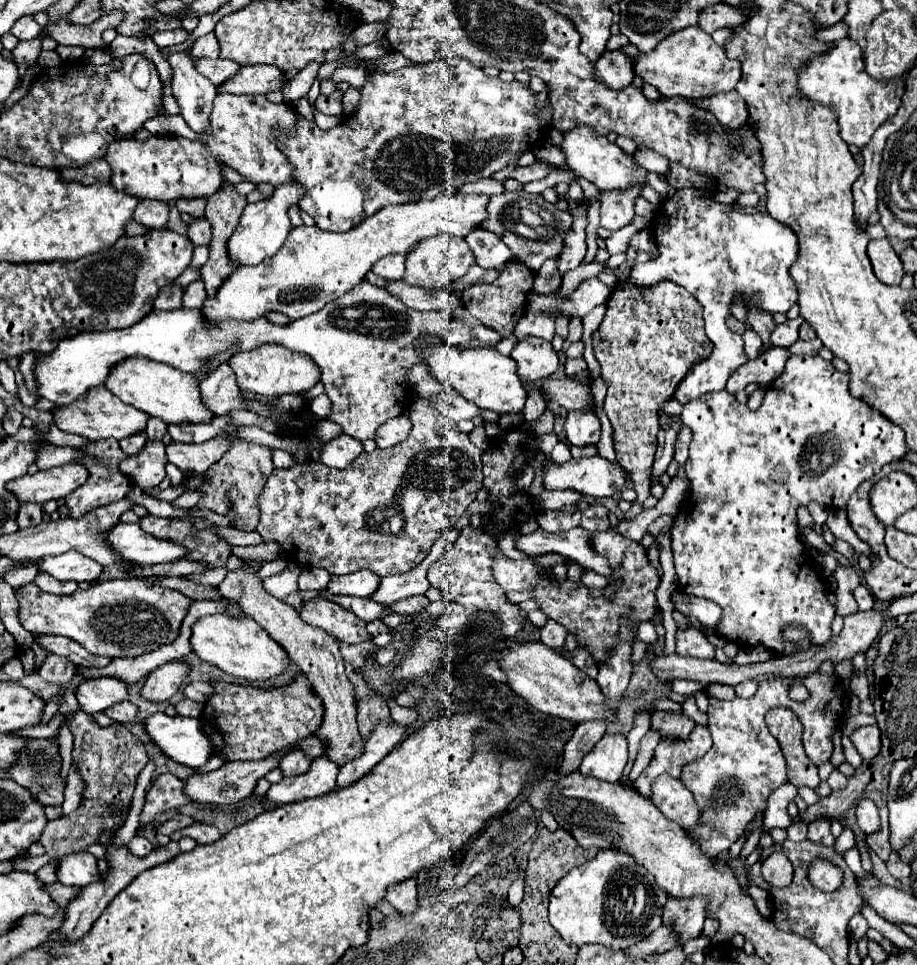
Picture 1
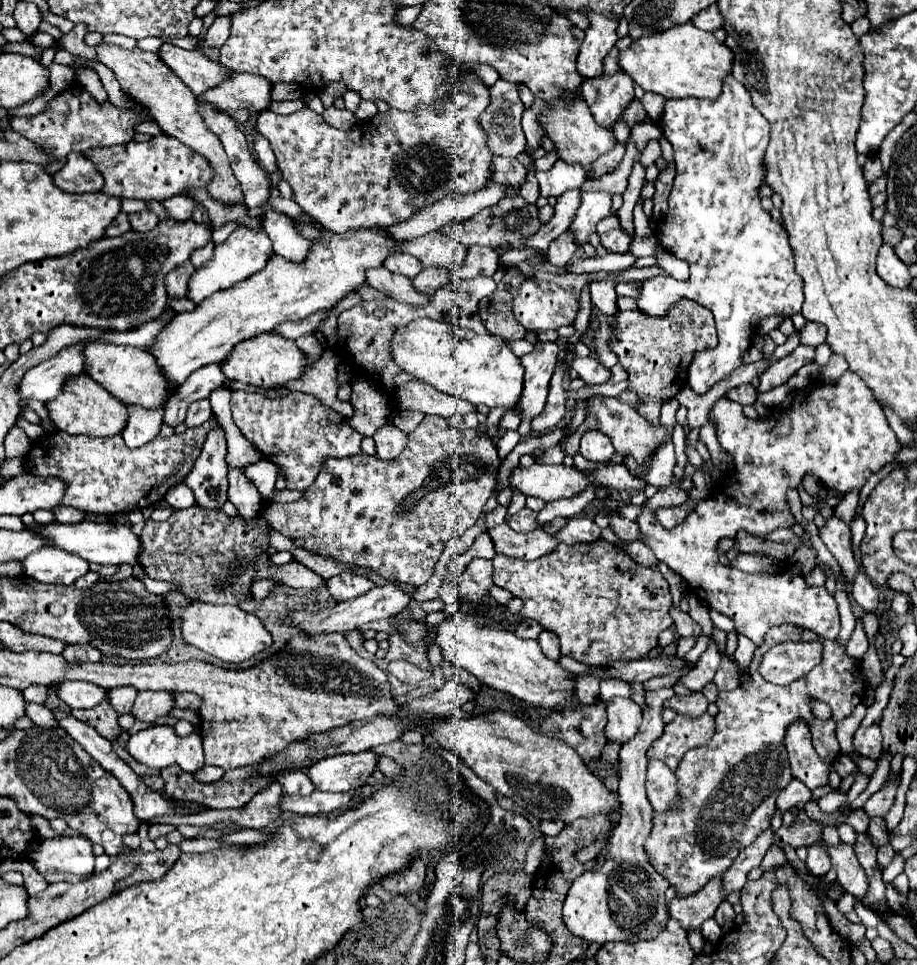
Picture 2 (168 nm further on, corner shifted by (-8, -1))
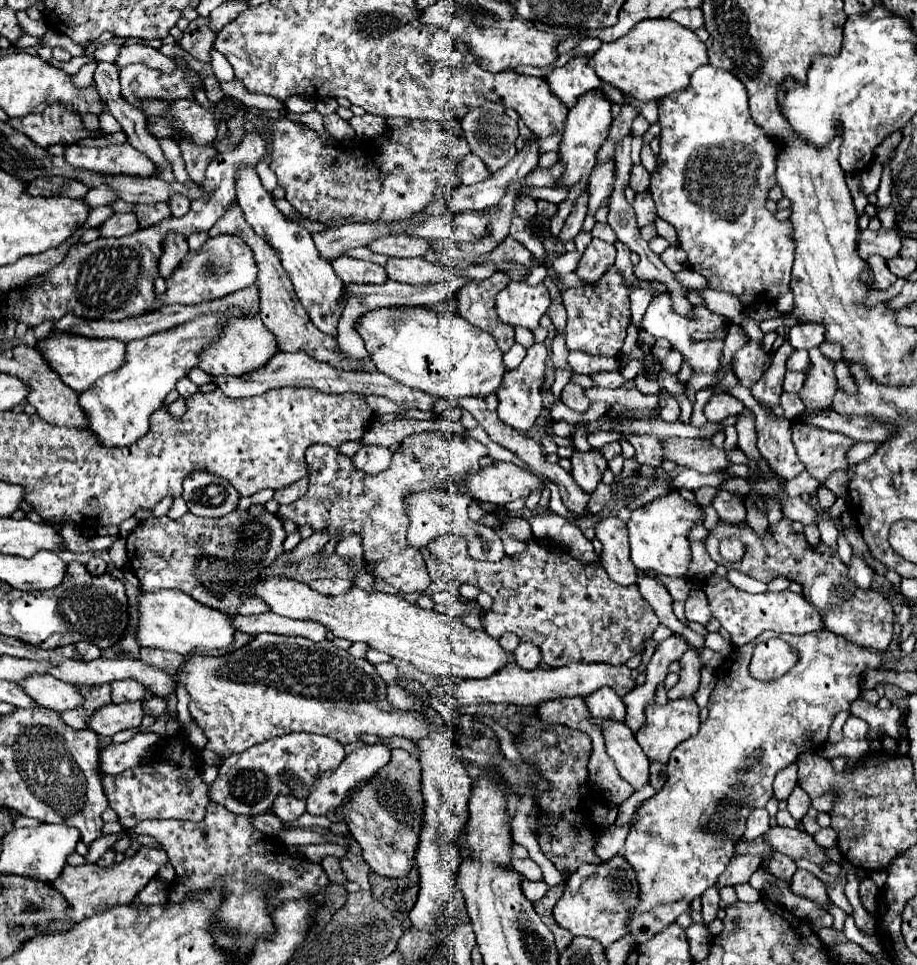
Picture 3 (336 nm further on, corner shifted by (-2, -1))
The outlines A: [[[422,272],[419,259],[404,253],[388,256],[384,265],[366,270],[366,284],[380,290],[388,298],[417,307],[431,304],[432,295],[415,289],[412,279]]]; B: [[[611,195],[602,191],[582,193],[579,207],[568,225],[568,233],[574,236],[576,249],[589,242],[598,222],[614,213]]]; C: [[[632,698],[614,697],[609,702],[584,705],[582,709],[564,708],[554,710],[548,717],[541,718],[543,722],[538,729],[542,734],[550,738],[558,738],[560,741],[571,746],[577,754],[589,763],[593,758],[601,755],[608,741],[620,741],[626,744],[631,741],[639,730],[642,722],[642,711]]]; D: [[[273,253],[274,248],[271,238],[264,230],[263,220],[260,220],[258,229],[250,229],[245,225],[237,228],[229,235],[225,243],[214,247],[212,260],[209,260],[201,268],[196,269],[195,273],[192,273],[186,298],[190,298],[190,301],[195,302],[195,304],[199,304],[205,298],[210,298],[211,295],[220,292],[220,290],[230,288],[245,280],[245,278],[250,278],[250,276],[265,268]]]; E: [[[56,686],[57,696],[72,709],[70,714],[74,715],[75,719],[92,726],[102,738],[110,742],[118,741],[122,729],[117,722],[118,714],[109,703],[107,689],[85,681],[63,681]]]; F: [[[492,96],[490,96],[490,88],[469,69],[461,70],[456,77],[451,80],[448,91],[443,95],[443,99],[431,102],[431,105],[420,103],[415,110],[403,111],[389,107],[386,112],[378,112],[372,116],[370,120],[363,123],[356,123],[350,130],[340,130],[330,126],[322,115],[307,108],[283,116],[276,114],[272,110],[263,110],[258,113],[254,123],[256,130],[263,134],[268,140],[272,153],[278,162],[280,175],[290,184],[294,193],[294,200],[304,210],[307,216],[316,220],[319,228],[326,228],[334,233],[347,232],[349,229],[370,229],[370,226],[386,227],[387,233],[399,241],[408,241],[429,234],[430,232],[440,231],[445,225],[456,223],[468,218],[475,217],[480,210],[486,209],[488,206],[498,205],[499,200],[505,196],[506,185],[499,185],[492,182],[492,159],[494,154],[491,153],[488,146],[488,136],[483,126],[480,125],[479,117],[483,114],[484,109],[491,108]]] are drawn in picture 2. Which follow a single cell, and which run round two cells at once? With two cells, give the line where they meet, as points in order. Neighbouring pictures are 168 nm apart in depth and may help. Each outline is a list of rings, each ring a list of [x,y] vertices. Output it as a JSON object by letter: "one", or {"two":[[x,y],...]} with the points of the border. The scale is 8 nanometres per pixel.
{"A":{"two":[[383,265],[391,271],[411,279]]},"B":"one","C":{"two":[[606,704],[607,721],[603,729],[603,735],[607,741]]},"D":"one","E":{"two":[[107,699],[103,699],[90,708],[72,709]]},"F":{"two":[[491,183],[475,191],[449,193],[441,199],[419,209],[407,219],[386,227]]}}

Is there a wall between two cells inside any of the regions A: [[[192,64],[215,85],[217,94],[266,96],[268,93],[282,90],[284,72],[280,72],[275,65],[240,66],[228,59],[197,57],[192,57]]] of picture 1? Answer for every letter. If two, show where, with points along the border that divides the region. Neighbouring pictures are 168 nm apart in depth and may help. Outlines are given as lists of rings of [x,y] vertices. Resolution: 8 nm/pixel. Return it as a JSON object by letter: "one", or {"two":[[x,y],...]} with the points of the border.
{"A":{"two":[[240,66],[235,74],[215,87]]}}

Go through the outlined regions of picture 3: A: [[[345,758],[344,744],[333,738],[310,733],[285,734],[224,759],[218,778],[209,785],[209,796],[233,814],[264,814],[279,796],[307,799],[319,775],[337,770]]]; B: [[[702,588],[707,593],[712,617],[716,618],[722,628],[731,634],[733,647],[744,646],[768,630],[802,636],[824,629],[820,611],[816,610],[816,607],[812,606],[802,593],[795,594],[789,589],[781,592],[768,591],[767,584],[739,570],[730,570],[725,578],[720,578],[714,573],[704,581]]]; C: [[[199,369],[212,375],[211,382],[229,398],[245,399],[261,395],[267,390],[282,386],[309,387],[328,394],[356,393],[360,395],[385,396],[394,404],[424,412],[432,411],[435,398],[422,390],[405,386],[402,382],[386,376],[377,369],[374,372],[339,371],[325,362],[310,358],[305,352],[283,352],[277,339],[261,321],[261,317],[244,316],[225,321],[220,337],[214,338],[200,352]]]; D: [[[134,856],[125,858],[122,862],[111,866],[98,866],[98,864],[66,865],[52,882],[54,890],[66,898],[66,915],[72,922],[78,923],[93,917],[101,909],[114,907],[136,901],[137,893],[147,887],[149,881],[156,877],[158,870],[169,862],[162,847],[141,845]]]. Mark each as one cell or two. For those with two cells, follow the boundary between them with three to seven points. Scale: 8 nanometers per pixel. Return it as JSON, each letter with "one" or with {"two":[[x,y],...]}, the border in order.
{"A":"one","B":{"two":[[725,577],[733,586],[748,593],[768,591]]},"C":{"two":[[279,350],[259,368],[251,372],[236,376],[227,374],[212,377]]},"D":"one"}

